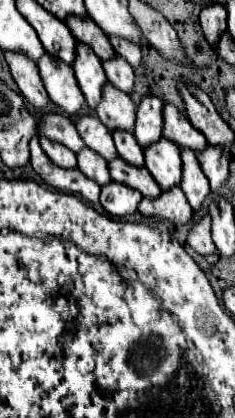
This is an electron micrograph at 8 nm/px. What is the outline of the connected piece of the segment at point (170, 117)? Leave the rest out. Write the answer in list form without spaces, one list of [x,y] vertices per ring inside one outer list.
[[[165,103],[163,109],[163,137],[175,141],[181,147],[189,147],[193,151],[205,149],[207,141],[199,129],[187,121],[187,117],[171,103]]]

